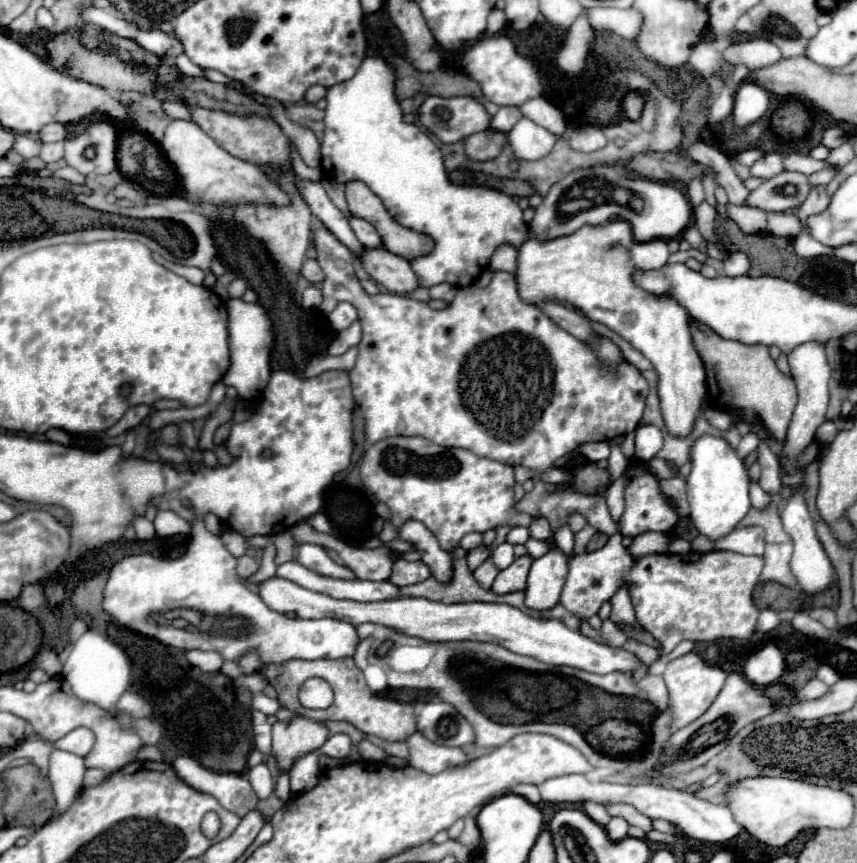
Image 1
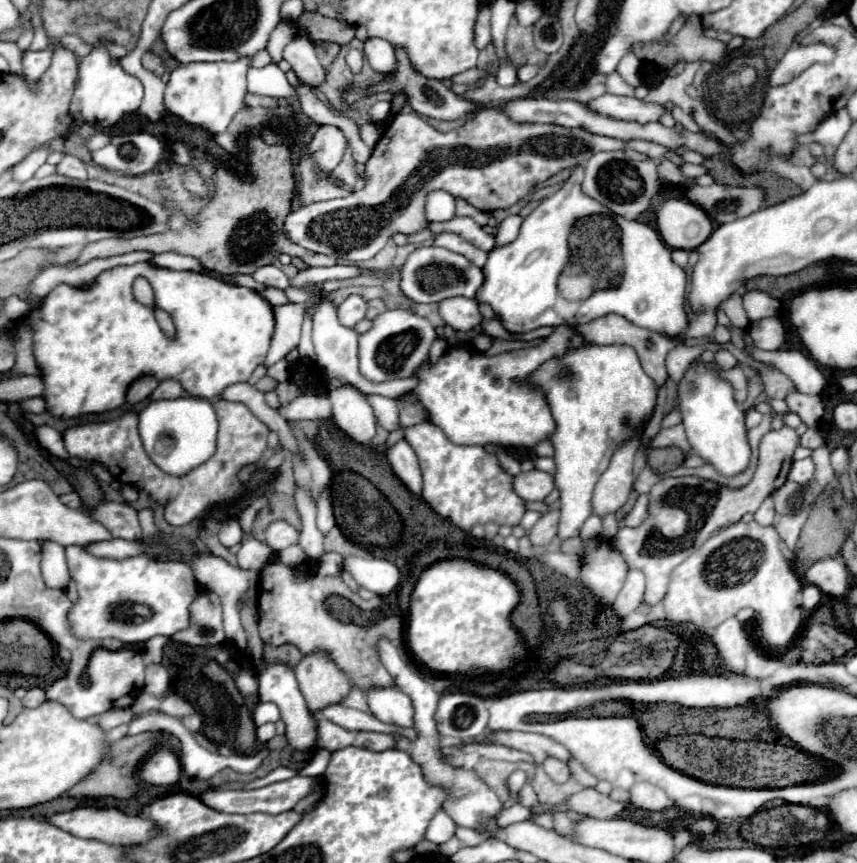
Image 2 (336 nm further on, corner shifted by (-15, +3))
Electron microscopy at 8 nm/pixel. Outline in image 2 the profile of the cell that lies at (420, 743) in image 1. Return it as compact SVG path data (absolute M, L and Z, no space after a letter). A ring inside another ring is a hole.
M372 689L366 693L370 711L382 723L398 727L414 727L414 707L400 689Z

